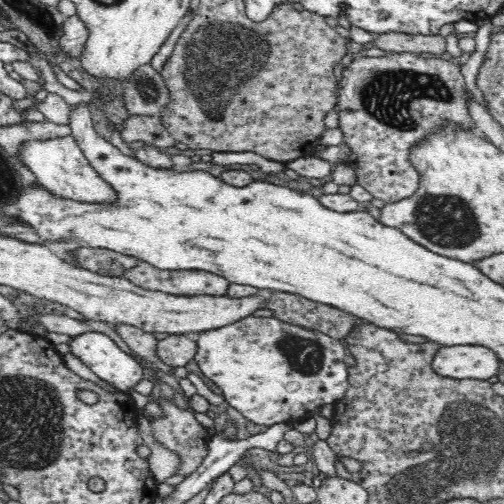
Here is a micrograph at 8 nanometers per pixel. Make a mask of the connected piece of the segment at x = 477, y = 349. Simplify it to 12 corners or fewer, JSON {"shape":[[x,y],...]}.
{"shape":[[444,346],[432,368],[452,380],[486,381],[498,356],[482,346]]}

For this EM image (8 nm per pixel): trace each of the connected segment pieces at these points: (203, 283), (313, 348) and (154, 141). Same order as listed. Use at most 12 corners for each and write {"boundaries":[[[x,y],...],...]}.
{"boundaries":[[[141,261],[123,278],[149,291],[224,296],[228,280],[204,270]],[[274,316],[191,335],[196,364],[254,424],[348,388],[340,339]],[[129,114],[122,139],[176,148],[157,115]]]}

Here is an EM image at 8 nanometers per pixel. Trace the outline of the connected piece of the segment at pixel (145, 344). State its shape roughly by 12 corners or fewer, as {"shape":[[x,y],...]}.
{"shape":[[130,324],[114,330],[135,353],[168,372],[154,351],[152,333]]}

